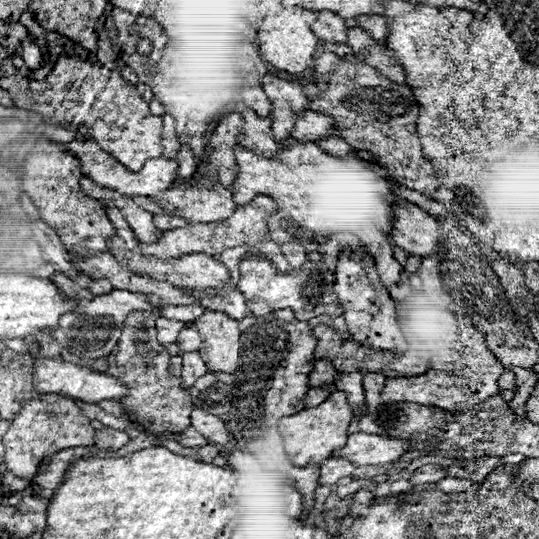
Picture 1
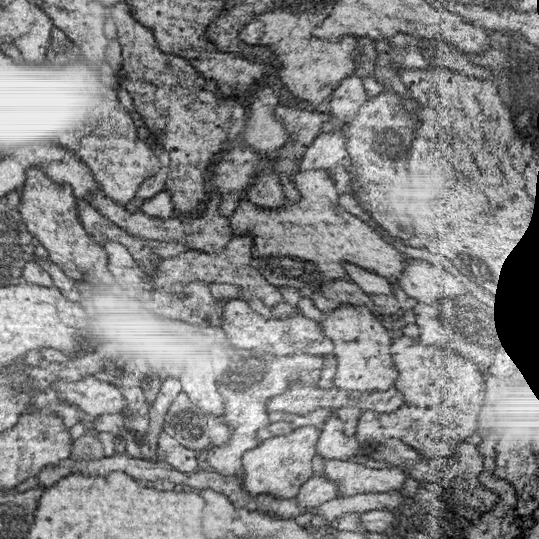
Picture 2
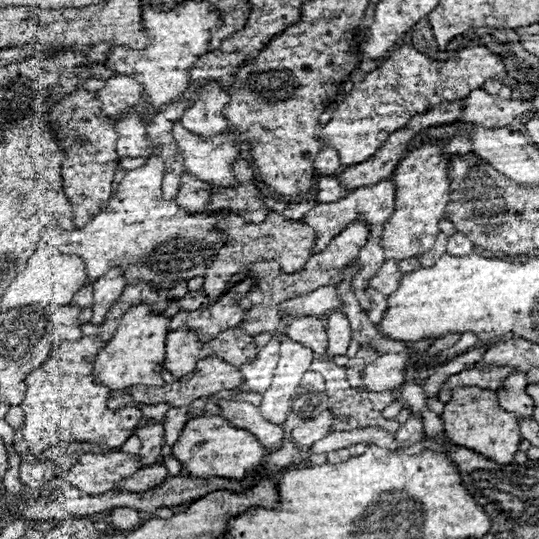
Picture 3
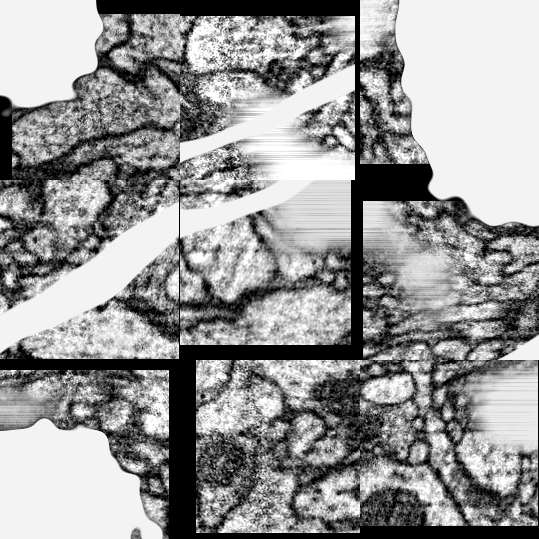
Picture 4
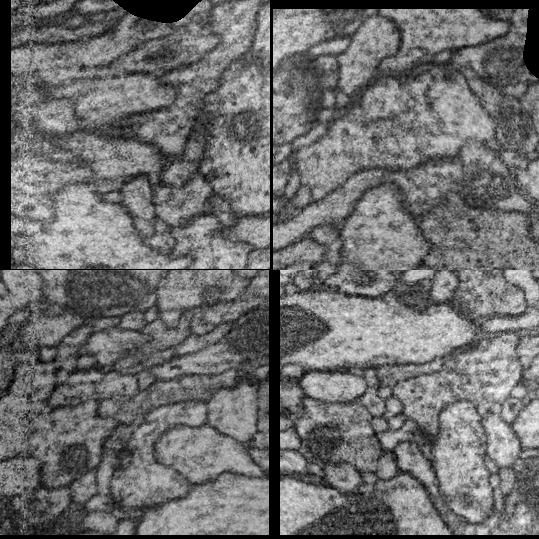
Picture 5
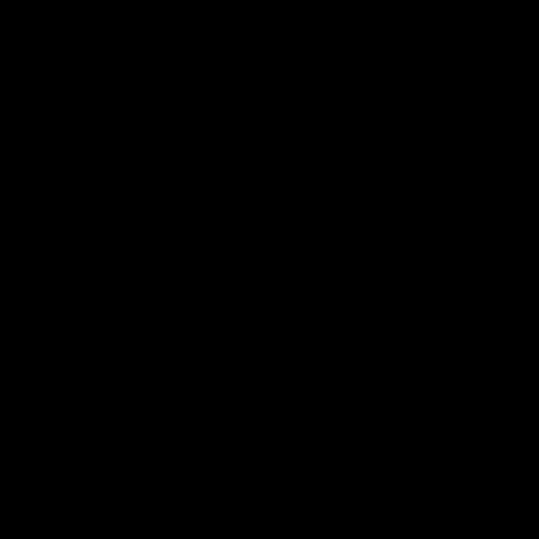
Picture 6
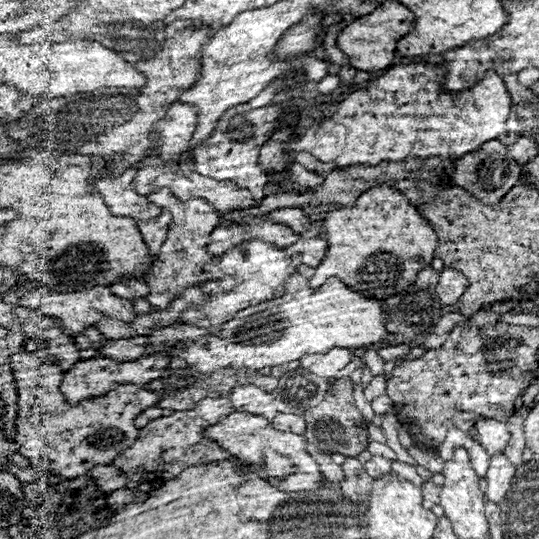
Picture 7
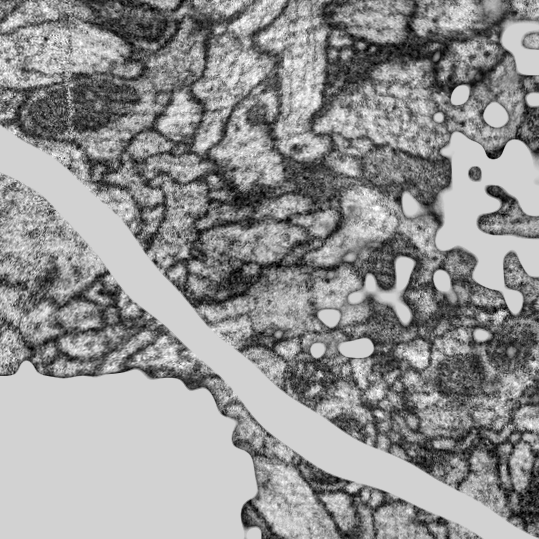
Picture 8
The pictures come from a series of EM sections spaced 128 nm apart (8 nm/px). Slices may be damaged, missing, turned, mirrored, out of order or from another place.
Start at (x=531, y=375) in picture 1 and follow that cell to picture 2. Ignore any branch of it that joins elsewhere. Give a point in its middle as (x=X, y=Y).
(x=494, y=532)

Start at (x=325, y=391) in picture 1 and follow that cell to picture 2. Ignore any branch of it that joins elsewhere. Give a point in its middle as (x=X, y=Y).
(x=274, y=430)

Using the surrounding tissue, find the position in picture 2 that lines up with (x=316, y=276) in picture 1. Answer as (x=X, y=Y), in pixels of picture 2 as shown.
(x=301, y=311)

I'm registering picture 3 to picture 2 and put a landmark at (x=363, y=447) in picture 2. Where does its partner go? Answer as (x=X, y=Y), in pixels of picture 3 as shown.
(x=129, y=443)

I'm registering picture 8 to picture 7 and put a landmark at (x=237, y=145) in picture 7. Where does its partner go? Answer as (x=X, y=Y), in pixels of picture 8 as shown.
(x=255, y=122)

